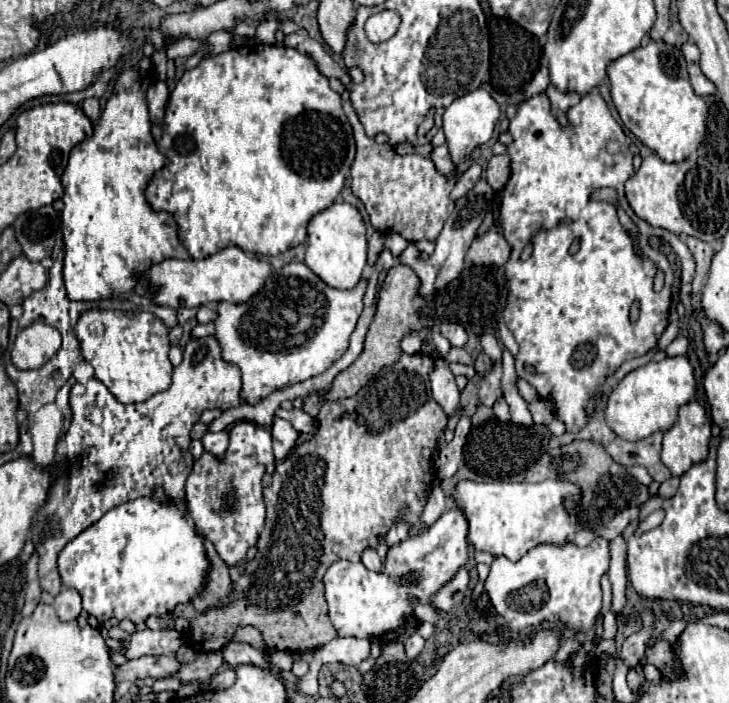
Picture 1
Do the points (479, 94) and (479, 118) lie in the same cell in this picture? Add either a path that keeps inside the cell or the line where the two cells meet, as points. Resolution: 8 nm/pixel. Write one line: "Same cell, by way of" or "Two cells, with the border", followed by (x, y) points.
Same cell, by way of (483, 114)

